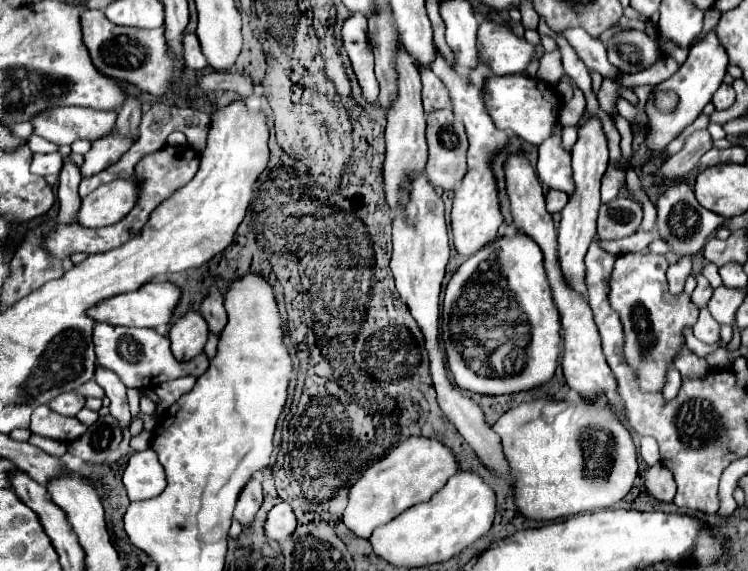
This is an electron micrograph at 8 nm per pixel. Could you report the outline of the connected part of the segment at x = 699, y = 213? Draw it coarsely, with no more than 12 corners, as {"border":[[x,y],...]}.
{"border":[[685,181],[657,201],[657,231],[673,253],[703,251],[723,217]]}

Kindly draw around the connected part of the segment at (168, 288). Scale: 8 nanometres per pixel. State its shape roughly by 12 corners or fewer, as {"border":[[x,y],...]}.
{"border":[[169,281],[105,299],[95,321],[125,327],[167,325],[181,299]]}

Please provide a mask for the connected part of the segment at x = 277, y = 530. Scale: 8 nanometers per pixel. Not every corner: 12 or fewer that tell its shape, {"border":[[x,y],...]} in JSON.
{"border":[[289,503],[267,513],[265,537],[283,541],[295,531]]}

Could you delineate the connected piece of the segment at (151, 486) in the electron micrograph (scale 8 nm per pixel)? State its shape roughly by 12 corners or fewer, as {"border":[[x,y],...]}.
{"border":[[153,449],[129,457],[123,483],[131,501],[165,489]]}

